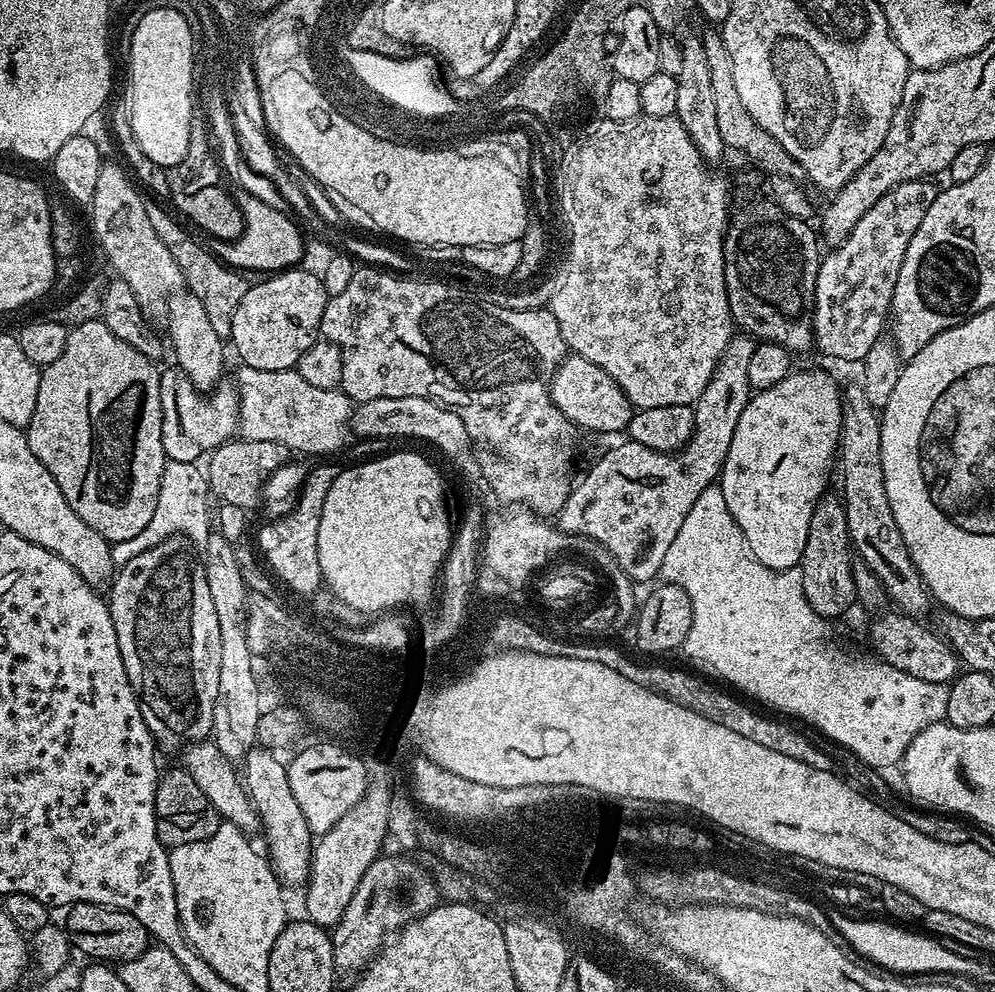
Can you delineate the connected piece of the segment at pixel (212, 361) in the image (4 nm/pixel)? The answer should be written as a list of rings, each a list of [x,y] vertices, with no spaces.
[[[179,291],[168,302],[167,324],[170,352],[176,355],[175,367],[181,368],[186,373],[199,392],[207,394],[213,391],[221,383],[220,375],[224,372],[225,341],[214,330],[210,318],[206,318],[206,310],[202,310],[202,302],[198,302],[198,298],[192,292]]]

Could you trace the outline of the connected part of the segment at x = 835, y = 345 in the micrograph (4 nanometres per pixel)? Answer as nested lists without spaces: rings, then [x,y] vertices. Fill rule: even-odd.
[[[928,178],[911,180],[882,194],[854,222],[854,230],[850,230],[848,237],[821,259],[812,311],[815,351],[825,352],[836,360],[862,362],[870,354],[870,346],[885,335],[906,246],[910,246],[910,238],[922,226],[922,218],[926,218],[926,210],[930,210],[930,202],[934,202],[938,191],[932,183]]]

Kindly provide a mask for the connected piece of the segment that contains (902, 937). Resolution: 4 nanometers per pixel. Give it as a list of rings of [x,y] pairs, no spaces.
[[[836,916],[832,926],[860,955],[886,968],[884,970],[892,974],[919,976],[922,973],[945,972],[949,976],[972,976],[978,968],[972,959],[960,956],[944,946],[946,944],[943,941],[919,931],[908,932],[908,929],[902,926],[897,932],[892,932],[890,928],[876,928],[876,924],[852,924],[852,921],[844,920],[843,916]]]

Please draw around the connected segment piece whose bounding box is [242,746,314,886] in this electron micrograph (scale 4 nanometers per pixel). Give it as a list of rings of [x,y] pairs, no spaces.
[[[261,746],[249,751],[242,764],[242,779],[248,797],[252,799],[256,814],[260,818],[262,837],[268,843],[266,855],[268,863],[276,872],[281,885],[307,885],[308,872],[312,868],[312,850],[314,837],[310,826],[306,826],[306,817],[294,799],[294,790],[290,790],[290,778],[285,763],[281,762]]]

